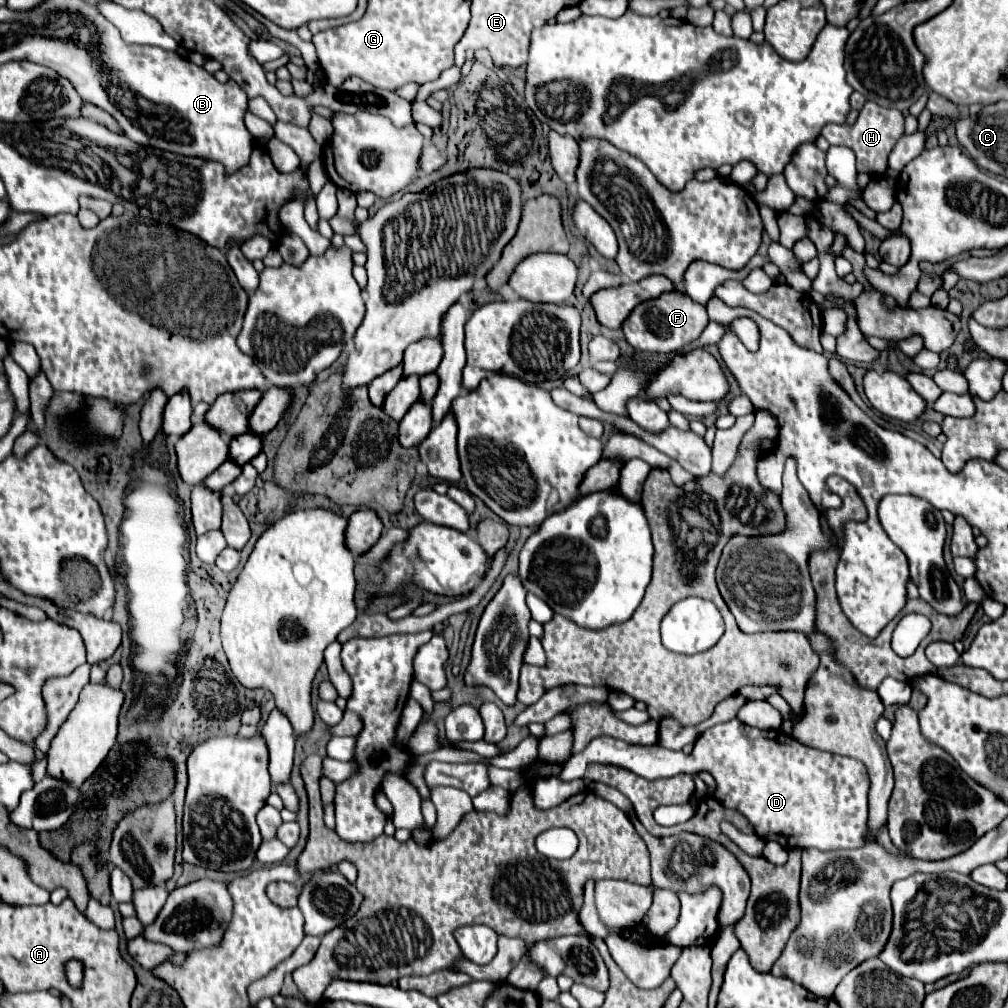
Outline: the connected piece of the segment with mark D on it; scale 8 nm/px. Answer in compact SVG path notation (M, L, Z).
M737 719L719 723L719 725L703 731L697 737L691 755L685 755L683 751L669 751L657 743L643 747L643 745L631 745L631 743L619 741L615 737L601 735L601 737L591 739L583 751L569 757L559 779L563 779L563 781L579 779L579 777L583 777L583 771L591 763L623 767L645 779L667 779L667 777L675 777L681 773L697 775L701 771L707 771L717 781L715 799L721 801L723 807L739 811L749 821L749 825L755 829L755 835L759 835L763 841L777 841L787 851L789 849L819 849L819 851L857 849L857 845L865 843L867 791L869 791L867 769L863 765L859 765L857 759L811 749L811 747L799 743L797 739L789 737L781 729L761 731L761 729L741 723Z

